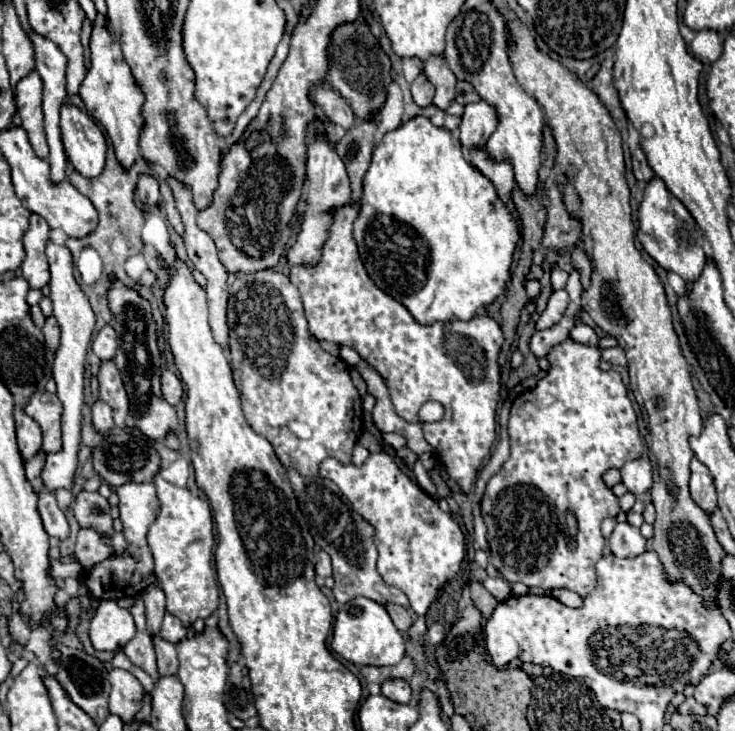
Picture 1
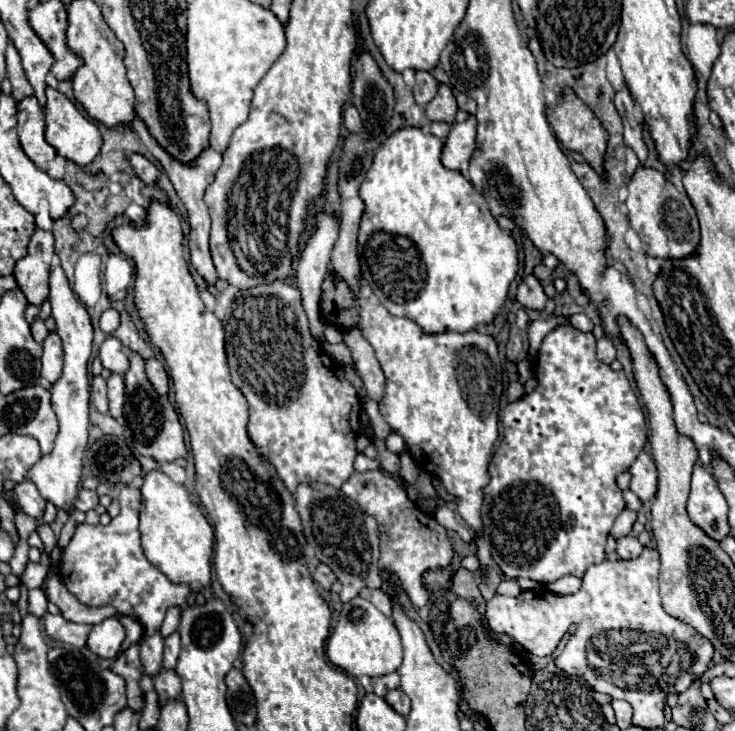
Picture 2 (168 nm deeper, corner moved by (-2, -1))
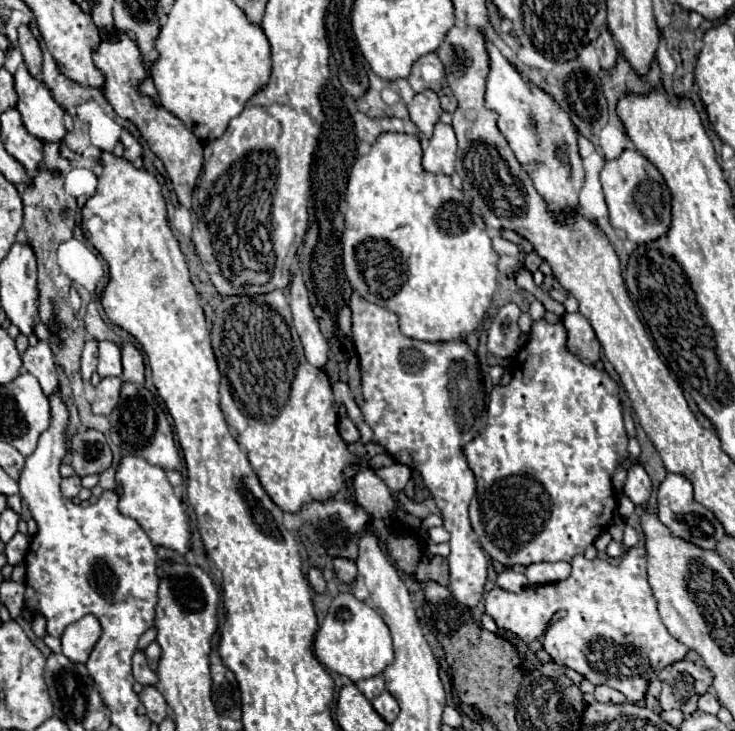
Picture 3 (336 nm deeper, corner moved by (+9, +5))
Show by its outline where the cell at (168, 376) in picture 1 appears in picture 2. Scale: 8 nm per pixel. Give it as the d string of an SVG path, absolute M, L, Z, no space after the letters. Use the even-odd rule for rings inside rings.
M152 358L152 360L148 360L146 370L148 370L148 380L150 380L152 386L156 388L156 392L158 392L160 396L166 396L168 390L170 390L170 380L168 380L168 374L166 374L166 370L164 370L164 364L162 364L160 360Z

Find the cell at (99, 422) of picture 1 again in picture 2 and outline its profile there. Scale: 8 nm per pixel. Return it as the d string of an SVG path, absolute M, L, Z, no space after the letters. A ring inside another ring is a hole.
M96 376L92 380L92 400L94 406L102 412L108 414L108 398L106 398L106 380L102 376Z

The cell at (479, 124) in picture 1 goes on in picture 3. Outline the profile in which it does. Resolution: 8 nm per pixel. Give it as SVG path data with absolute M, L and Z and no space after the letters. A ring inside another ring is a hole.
M437 122L429 146L423 152L423 170L431 174L451 176L455 172L455 152L457 152L457 138L453 128L443 122Z

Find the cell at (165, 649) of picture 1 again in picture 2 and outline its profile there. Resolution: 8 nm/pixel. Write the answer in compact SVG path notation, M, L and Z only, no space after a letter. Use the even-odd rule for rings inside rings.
M162 668L162 670L154 676L154 688L156 688L158 696L160 696L160 704L164 704L166 700L180 696L182 682L180 682L180 676L176 674L176 670L166 670L166 668Z

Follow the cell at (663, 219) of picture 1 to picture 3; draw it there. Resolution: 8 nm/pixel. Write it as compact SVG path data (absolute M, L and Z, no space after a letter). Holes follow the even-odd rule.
M625 148L619 158L605 160L599 180L609 208L611 226L623 230L629 240L635 244L645 244L649 240L657 240L657 236L663 236L669 230L671 194L659 170L641 152Z

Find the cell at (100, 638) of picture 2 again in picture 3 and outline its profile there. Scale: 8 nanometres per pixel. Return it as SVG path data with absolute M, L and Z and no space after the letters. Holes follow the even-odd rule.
M83 616L81 620L69 624L61 636L61 652L71 662L85 662L97 636L101 634L101 626L97 624L95 616Z

